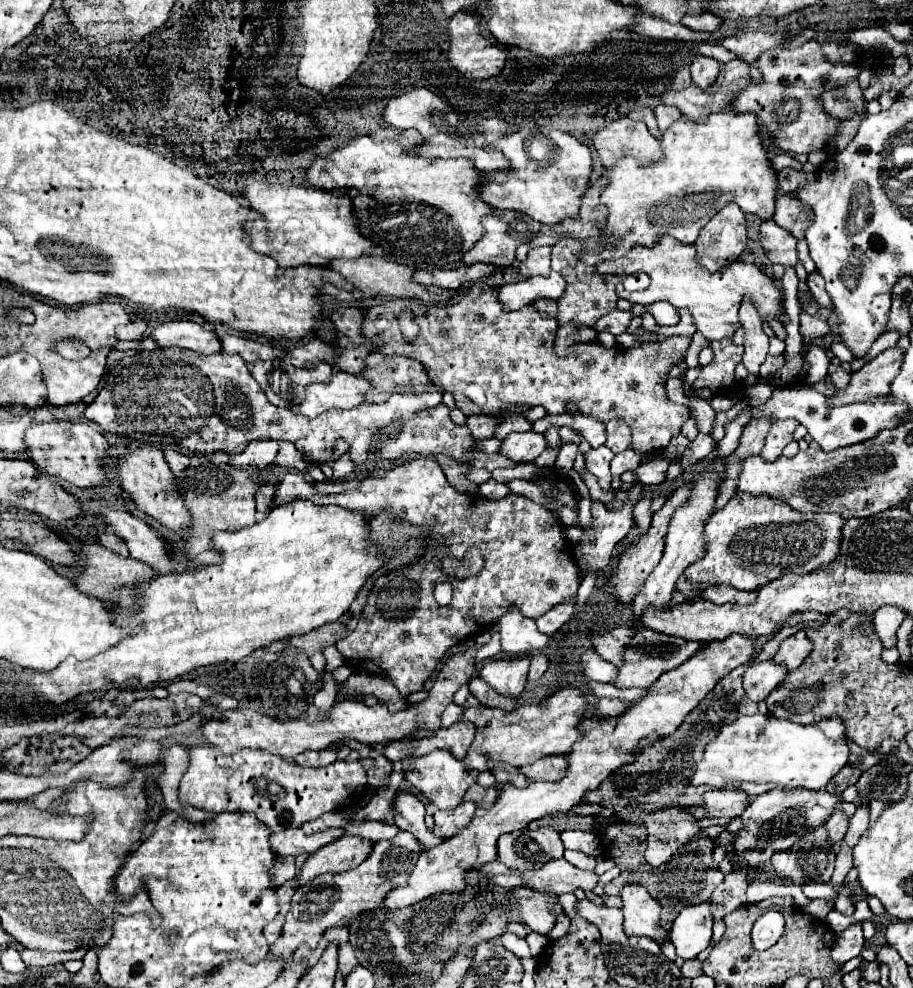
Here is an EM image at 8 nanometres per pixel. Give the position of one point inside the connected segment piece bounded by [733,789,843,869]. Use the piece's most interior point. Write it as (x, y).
(773, 822)

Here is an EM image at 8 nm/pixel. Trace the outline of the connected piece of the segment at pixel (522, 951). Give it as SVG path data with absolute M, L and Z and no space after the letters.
M507 932L501 937L501 941L503 946L513 952L519 959L536 959L524 938Z

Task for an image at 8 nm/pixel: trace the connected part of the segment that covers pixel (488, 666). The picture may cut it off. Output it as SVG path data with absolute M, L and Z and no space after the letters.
M515 657L515 659L493 659L487 661L479 677L491 685L497 693L507 697L519 697L525 689L529 669L529 657Z

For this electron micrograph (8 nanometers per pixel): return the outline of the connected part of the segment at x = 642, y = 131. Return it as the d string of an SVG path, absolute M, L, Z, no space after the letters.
M619 117L607 123L593 135L593 147L599 153L603 167L611 167L621 153L633 153L641 165L661 157L659 141L649 133L643 121Z

